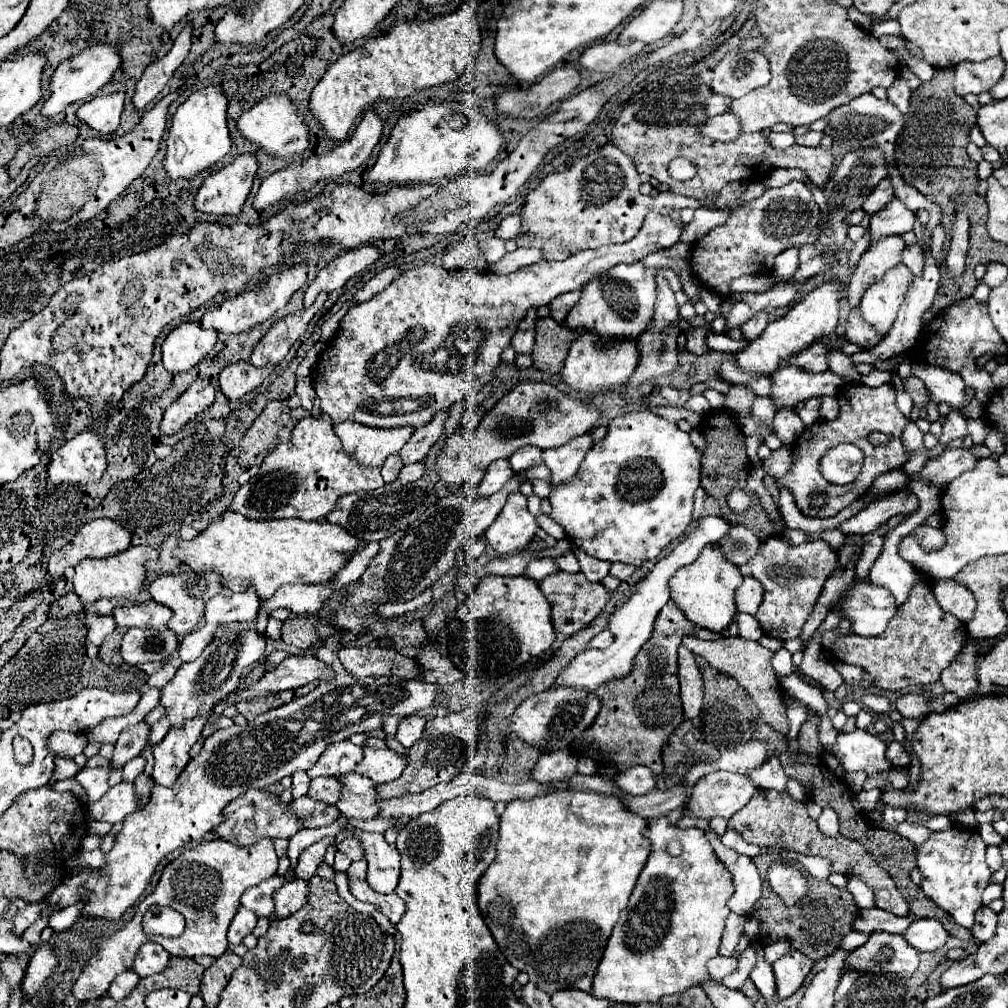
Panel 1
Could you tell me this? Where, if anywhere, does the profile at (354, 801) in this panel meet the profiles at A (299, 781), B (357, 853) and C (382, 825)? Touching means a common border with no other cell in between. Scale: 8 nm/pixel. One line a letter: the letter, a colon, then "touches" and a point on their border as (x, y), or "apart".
A: apart
B: apart
C: touches (359, 819)

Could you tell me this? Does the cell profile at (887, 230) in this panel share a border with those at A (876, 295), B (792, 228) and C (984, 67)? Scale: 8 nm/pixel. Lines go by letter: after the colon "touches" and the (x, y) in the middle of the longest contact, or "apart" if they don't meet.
A: apart
B: apart
C: apart

